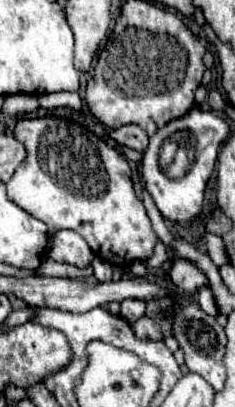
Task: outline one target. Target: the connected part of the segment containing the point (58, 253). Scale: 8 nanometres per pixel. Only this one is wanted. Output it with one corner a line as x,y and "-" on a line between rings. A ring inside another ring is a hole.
59,230
49,236
47,256
55,262
65,262
75,266
87,266
95,258
87,242
73,230

